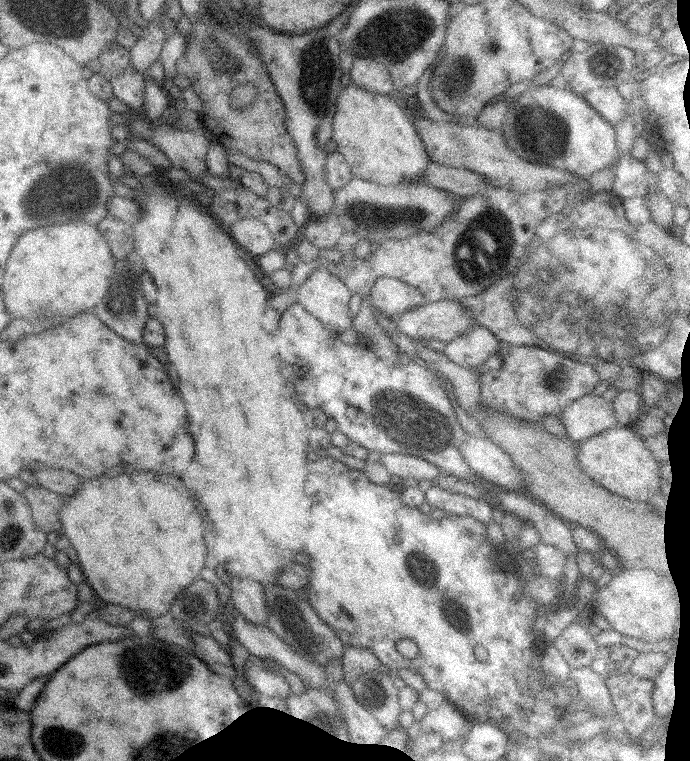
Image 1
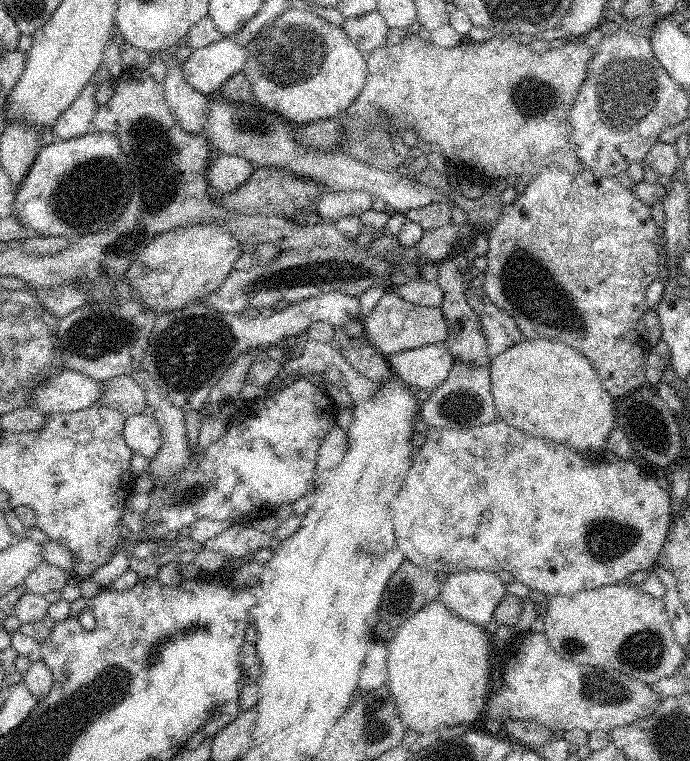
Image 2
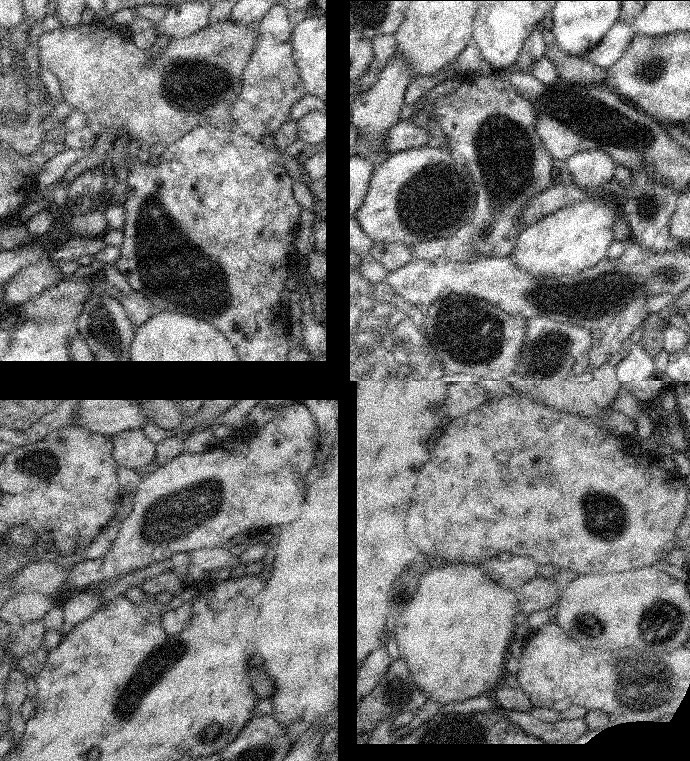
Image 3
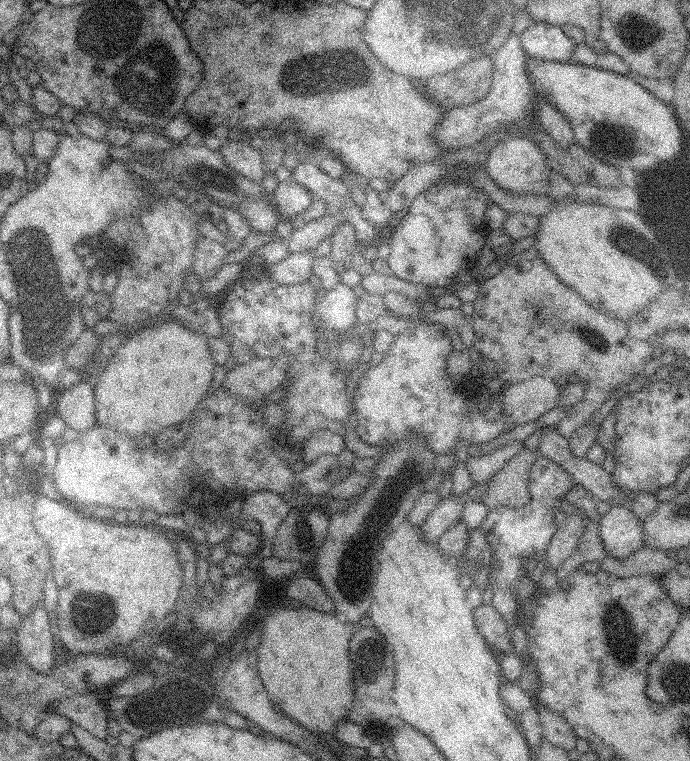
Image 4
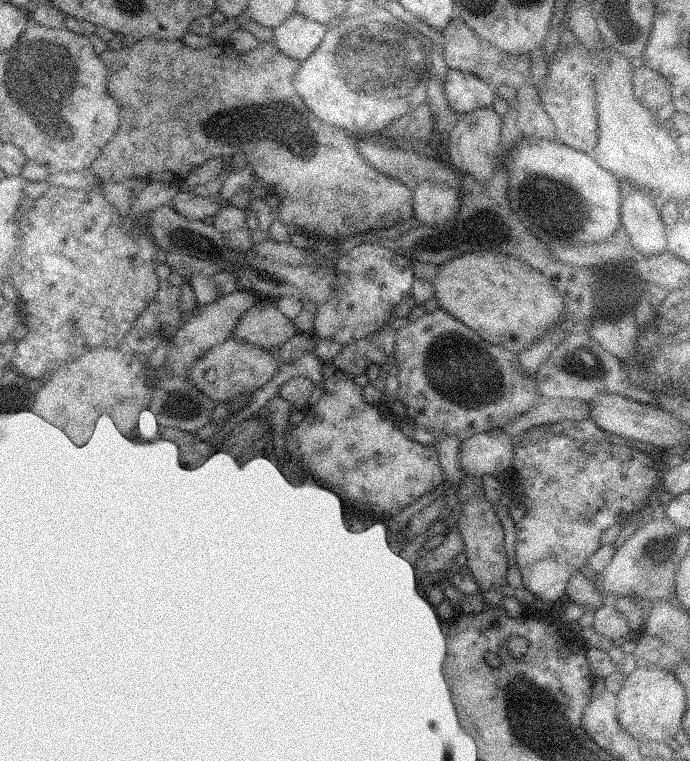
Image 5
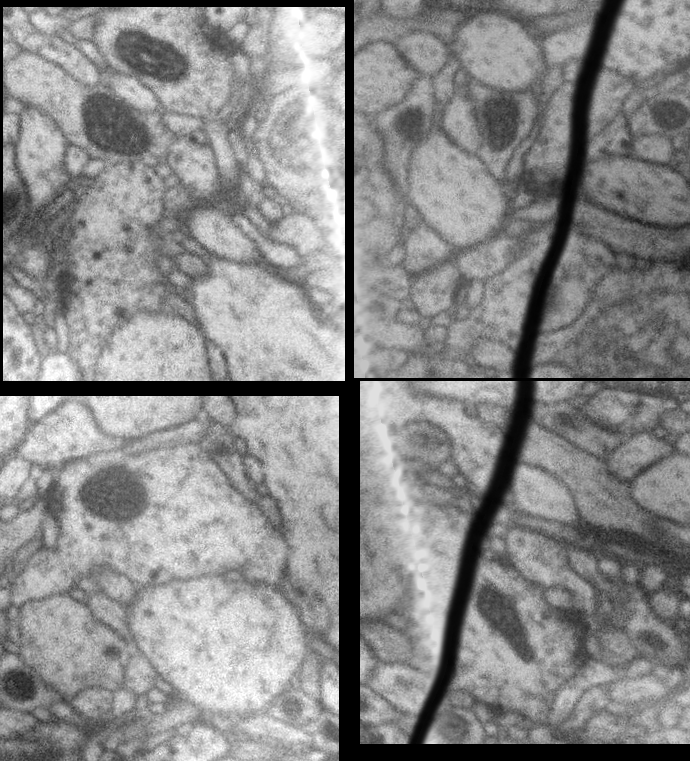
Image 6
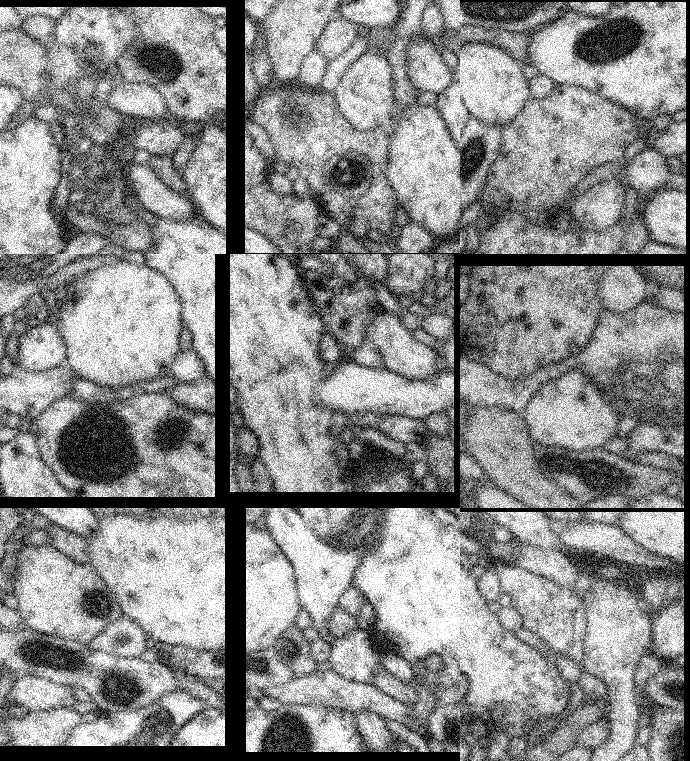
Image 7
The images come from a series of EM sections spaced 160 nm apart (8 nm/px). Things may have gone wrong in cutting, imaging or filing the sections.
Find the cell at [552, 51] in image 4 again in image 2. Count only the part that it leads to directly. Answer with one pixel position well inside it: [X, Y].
[207, 69]

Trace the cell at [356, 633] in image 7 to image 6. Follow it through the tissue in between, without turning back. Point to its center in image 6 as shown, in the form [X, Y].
[408, 690]

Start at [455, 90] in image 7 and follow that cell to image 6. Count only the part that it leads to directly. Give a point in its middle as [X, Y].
[459, 122]

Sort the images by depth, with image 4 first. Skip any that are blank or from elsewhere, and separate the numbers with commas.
4, 5, 2, 3, 1, 6, 7

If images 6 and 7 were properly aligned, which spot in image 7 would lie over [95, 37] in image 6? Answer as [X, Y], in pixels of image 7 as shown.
[82, 27]

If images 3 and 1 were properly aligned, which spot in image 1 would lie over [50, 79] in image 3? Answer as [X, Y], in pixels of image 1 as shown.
[208, 8]

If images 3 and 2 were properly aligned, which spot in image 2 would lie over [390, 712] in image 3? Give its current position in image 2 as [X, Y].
[379, 730]

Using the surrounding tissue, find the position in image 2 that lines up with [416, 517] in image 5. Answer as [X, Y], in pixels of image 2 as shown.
[225, 503]

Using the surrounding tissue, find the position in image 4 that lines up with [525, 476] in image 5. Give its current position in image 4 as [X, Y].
[608, 417]

